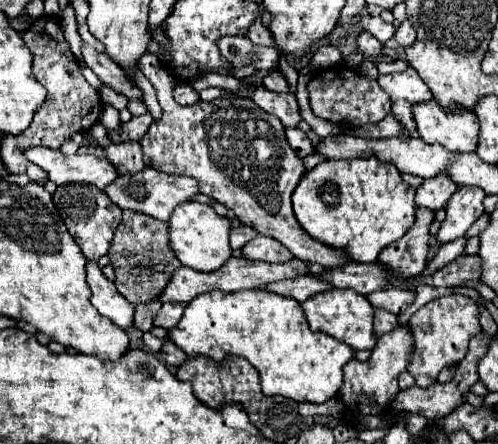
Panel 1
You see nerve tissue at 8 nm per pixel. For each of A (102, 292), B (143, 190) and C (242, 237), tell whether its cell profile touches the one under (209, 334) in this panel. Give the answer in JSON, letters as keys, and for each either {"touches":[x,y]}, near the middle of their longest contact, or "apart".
{"A":"apart","B":"apart","C":"apart"}

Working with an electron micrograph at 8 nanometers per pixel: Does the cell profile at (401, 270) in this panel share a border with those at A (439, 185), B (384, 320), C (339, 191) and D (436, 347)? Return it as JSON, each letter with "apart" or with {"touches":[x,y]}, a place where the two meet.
{"A":{"touches":[425,208]},"B":"apart","C":{"touches":[401,237]},"D":"apart"}

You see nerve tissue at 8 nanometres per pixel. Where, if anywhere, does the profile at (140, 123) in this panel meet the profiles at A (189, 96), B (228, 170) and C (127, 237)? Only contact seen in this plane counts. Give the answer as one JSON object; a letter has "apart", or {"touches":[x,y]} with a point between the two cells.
{"A":"apart","B":{"touches":[147,131]},"C":"apart"}

